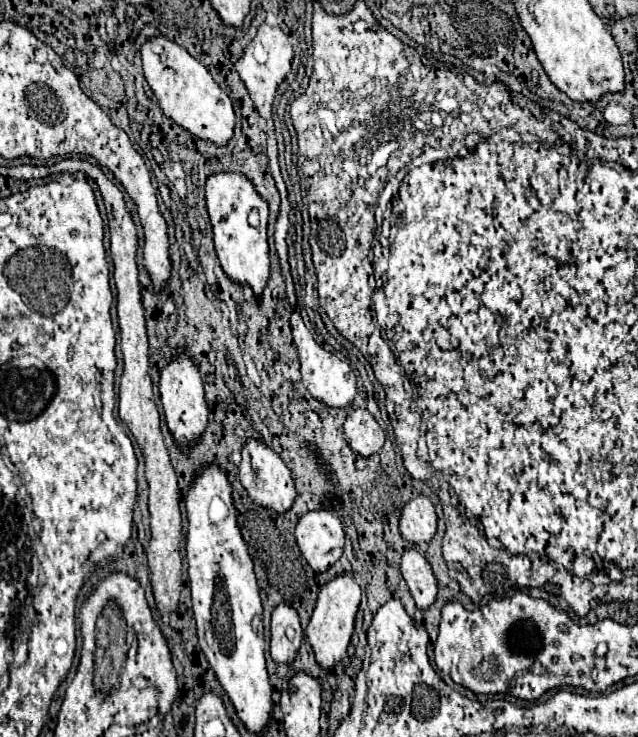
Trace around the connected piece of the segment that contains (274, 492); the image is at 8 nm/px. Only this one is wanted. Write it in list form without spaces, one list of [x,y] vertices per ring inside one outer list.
[[[250,439],[244,449],[242,449],[242,463],[240,463],[240,483],[244,483],[244,489],[248,491],[250,499],[278,515],[286,513],[296,497],[296,489],[294,489],[294,481],[290,475],[290,469],[284,465],[284,461],[270,449],[266,447],[262,441]]]

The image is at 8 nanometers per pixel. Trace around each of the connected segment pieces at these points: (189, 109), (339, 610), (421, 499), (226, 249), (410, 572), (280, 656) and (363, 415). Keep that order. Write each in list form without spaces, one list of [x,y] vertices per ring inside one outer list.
[[[152,37],[142,45],[142,63],[144,77],[152,87],[158,105],[166,117],[170,117],[176,125],[180,125],[198,139],[212,141],[220,147],[230,141],[236,125],[232,101],[228,93],[218,87],[218,83],[200,61],[196,61],[186,49],[182,49],[174,41],[166,37]]]
[[[350,573],[338,575],[334,581],[330,581],[328,585],[322,587],[318,601],[316,601],[316,609],[306,627],[308,643],[312,645],[316,661],[322,669],[332,669],[346,655],[352,633],[354,633],[354,621],[356,621],[358,607],[360,607],[360,587],[356,585],[356,581]]]
[[[426,495],[414,497],[402,511],[400,533],[412,545],[430,543],[436,535],[436,509]]]
[[[238,173],[212,175],[206,181],[206,205],[214,233],[214,245],[218,261],[230,281],[238,285],[248,285],[254,297],[260,299],[270,275],[270,255],[268,255],[268,205],[256,193],[254,185]]]
[[[408,549],[402,555],[402,577],[416,601],[418,609],[428,609],[434,601],[436,601],[436,593],[438,593],[438,581],[432,573],[430,563],[426,561],[426,557],[422,553],[418,553],[416,549]]]
[[[278,605],[272,613],[272,639],[270,655],[278,665],[292,665],[302,645],[302,629],[296,609],[290,605]]]
[[[352,409],[348,413],[344,433],[352,451],[362,457],[378,453],[384,445],[384,431],[366,409]]]

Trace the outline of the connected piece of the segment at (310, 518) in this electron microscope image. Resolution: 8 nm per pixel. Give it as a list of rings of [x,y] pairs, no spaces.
[[[310,511],[296,525],[296,543],[314,573],[328,571],[344,551],[344,529],[330,511]]]

